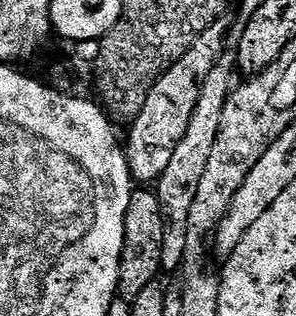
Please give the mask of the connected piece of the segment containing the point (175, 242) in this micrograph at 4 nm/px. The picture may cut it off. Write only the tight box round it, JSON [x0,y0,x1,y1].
[154,53,237,271]

